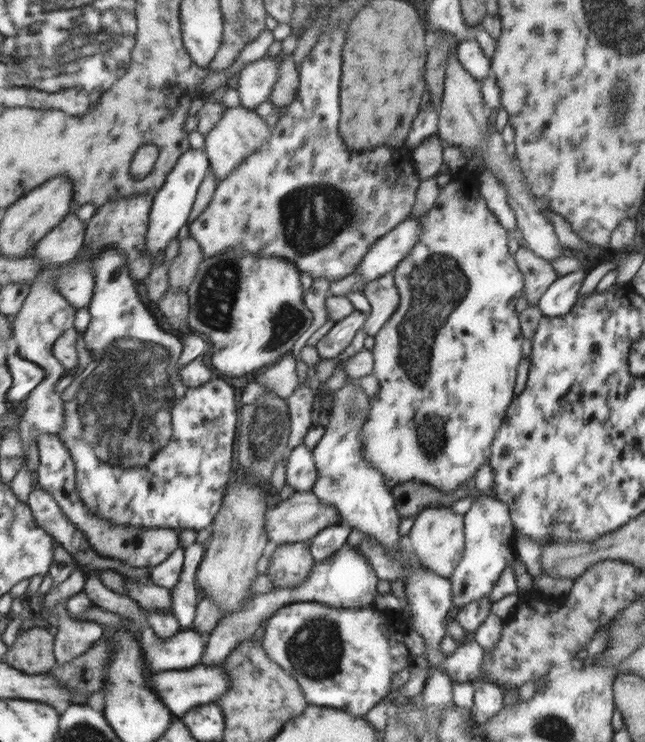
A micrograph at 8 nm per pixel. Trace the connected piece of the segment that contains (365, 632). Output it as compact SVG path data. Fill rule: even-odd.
M289 603L267 620L261 644L271 659L283 664L283 668L299 680L309 706L335 707L353 716L364 717L367 710L387 694L395 673L407 664L407 648L401 644L403 636L391 623L385 622L383 614L369 607L335 609L322 603Z

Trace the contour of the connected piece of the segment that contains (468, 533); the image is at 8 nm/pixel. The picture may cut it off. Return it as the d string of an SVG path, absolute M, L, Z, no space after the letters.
M481 495L470 504L463 515L463 525L465 526L465 551L453 575L448 579L451 588L451 603L458 609L487 598L501 572L516 556L516 536L507 506L503 502Z

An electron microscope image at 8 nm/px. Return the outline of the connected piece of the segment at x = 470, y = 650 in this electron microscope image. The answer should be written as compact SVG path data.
M467 640L455 648L453 654L445 655L441 667L449 675L449 679L457 684L467 683L483 676L481 658L484 651L473 640Z

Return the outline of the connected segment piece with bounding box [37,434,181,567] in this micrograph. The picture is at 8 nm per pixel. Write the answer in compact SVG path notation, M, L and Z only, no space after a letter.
M41 434L37 439L40 452L38 466L39 486L51 493L63 512L86 532L92 547L104 557L118 559L121 562L137 567L153 567L165 562L179 546L181 547L180 531L172 528L139 529L125 525L115 525L111 521L93 513L87 503L81 499L77 489L77 467L69 448L58 435Z

